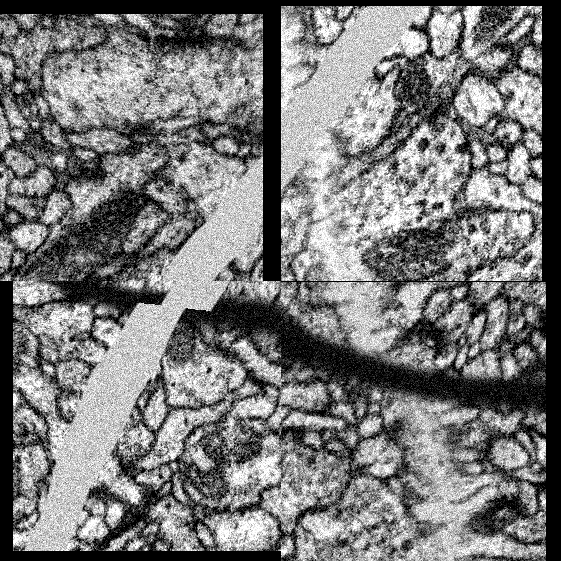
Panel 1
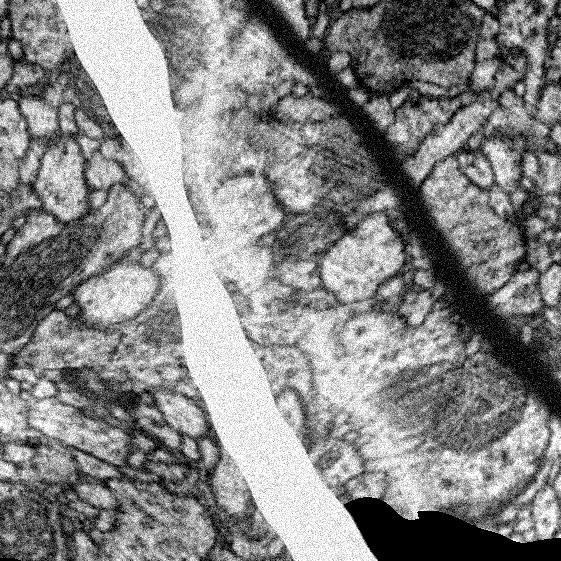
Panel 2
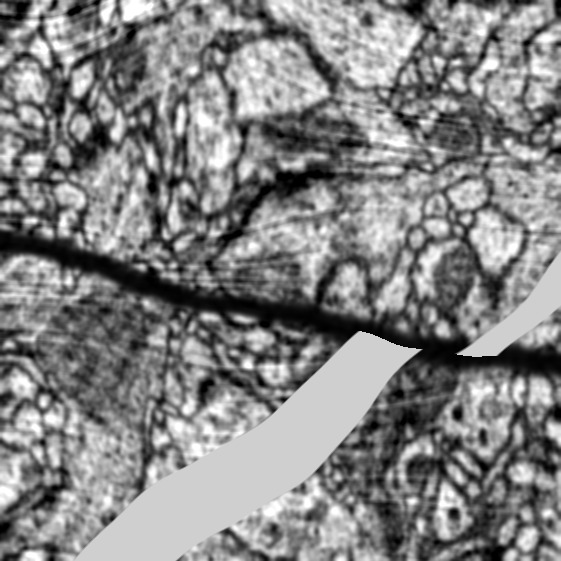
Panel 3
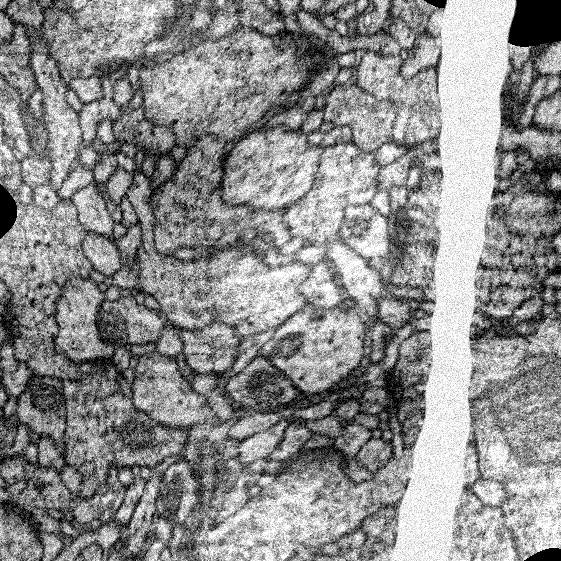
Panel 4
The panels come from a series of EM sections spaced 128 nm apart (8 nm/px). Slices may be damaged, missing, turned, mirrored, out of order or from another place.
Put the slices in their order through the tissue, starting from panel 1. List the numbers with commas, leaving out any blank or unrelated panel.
1, 4, 3, 2

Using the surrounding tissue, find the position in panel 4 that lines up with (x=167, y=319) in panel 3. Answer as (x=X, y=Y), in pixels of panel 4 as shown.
(x=398, y=397)

